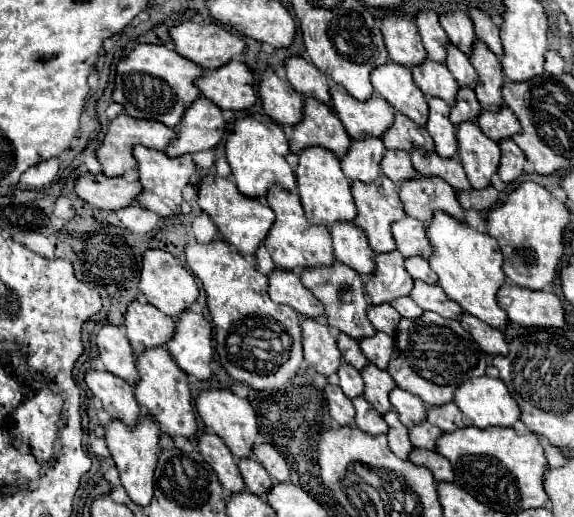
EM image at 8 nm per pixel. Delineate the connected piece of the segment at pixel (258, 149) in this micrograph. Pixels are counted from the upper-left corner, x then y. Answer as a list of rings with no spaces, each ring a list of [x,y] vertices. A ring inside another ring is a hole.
[[[250,116],[240,118],[236,122],[234,132],[228,136],[228,142],[226,142],[226,158],[232,168],[234,182],[238,190],[248,198],[264,198],[272,186],[294,190],[296,178],[290,164],[286,162],[288,152],[290,152],[288,140],[278,124],[274,122],[262,124]]]

